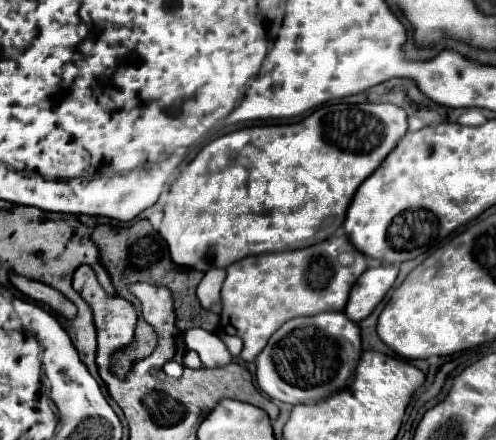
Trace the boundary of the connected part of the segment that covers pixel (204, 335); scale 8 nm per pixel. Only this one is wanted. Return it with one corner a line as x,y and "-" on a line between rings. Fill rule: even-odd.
191,329
185,333
185,345
197,351
205,367
223,367
231,361
225,343
215,333
203,329

